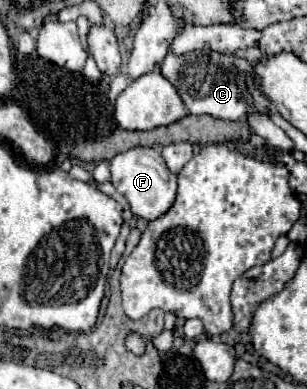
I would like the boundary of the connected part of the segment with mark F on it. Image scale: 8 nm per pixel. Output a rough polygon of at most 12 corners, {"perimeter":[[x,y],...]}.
{"perimeter":[[159,148],[111,162],[111,184],[147,222],[175,202],[177,176]]}

